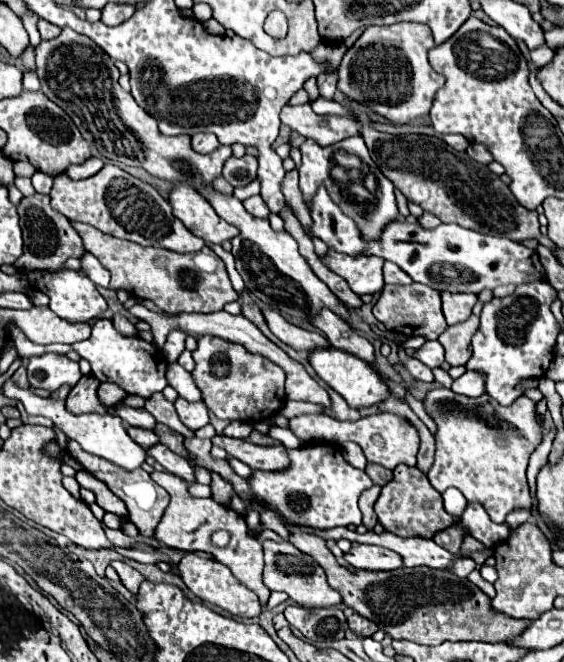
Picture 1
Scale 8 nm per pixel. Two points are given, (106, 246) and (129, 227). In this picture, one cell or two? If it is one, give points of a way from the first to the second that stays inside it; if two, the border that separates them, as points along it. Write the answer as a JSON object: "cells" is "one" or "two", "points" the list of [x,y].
{"cells":"two","points":[[89,225],[112,237],[149,247]]}

